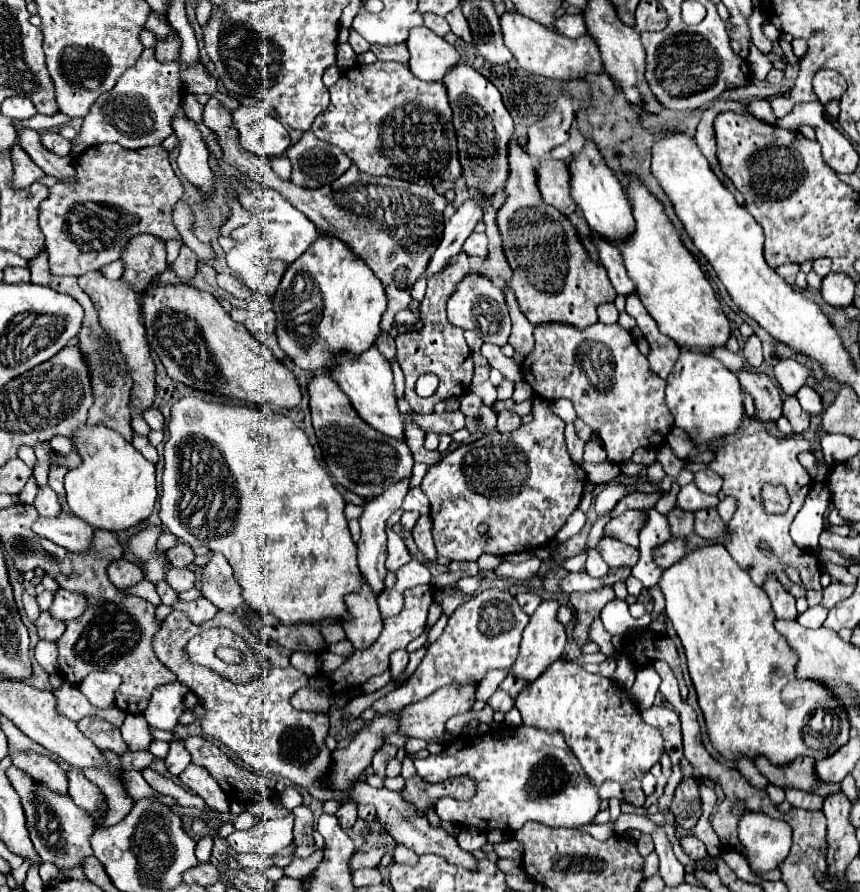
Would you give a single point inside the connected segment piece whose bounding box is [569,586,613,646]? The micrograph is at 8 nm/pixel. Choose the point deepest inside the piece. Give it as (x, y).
(586, 605)

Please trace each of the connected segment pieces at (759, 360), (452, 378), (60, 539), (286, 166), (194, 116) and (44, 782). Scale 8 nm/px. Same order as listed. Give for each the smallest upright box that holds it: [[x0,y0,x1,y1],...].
[[743,336,763,366],[395,252,473,414],[33,512,93,552],[267,156,291,180],[182,94,203,123],[11,752,67,794]]

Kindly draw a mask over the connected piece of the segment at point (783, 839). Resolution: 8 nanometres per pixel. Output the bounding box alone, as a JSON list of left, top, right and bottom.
[739,812,791,872]

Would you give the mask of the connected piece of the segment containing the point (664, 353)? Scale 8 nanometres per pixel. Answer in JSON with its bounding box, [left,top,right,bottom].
[627,294,679,378]

